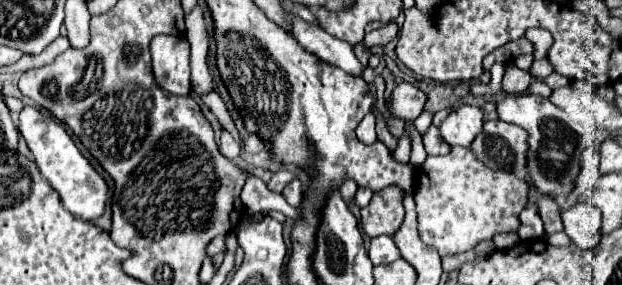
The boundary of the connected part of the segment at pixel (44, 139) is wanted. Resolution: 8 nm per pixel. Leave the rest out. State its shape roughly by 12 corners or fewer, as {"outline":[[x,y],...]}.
{"outline":[[19,114],[41,176],[81,220],[101,216],[105,180],[63,124]]}

